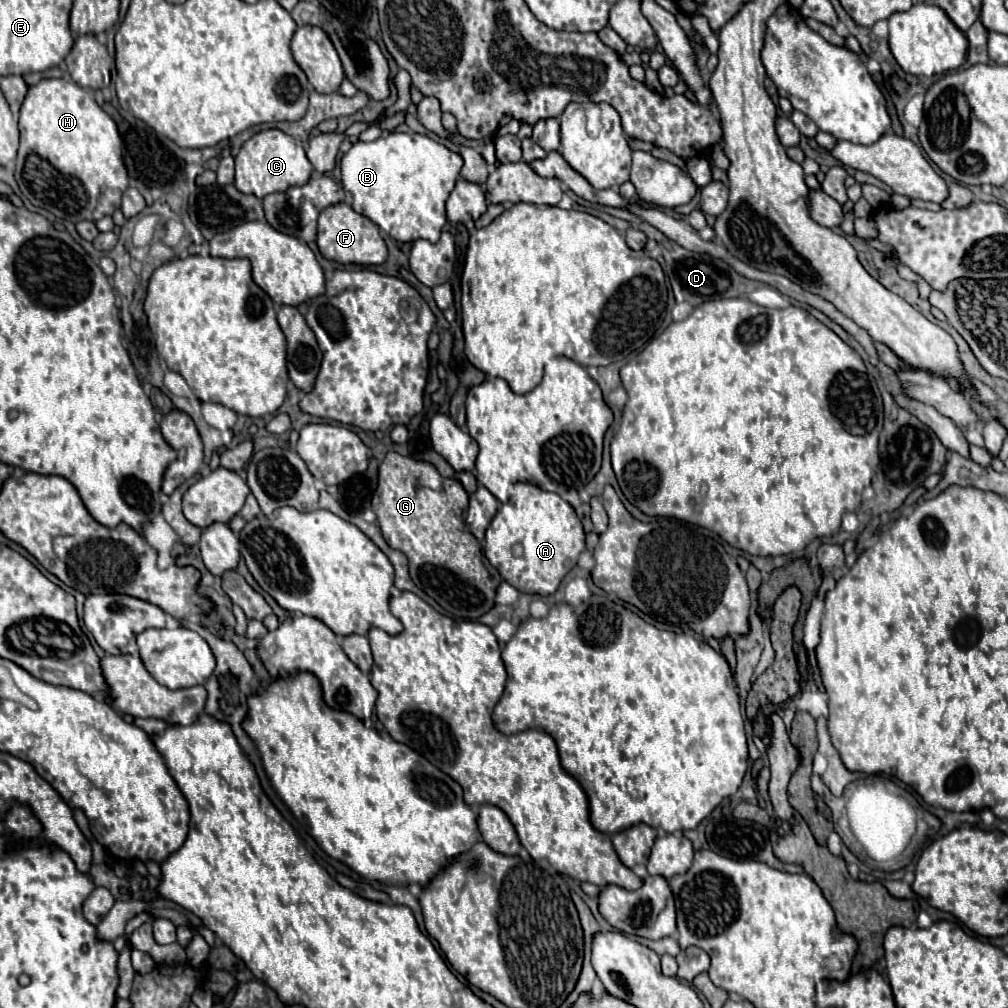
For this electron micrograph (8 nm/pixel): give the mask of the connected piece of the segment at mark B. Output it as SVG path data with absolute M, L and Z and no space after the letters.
M387 133L375 141L357 141L341 157L341 183L353 197L353 209L367 215L379 229L389 233L397 241L427 239L435 243L445 225L445 201L455 187L459 171L463 167L461 155L449 151L445 145L429 139L421 133Z

